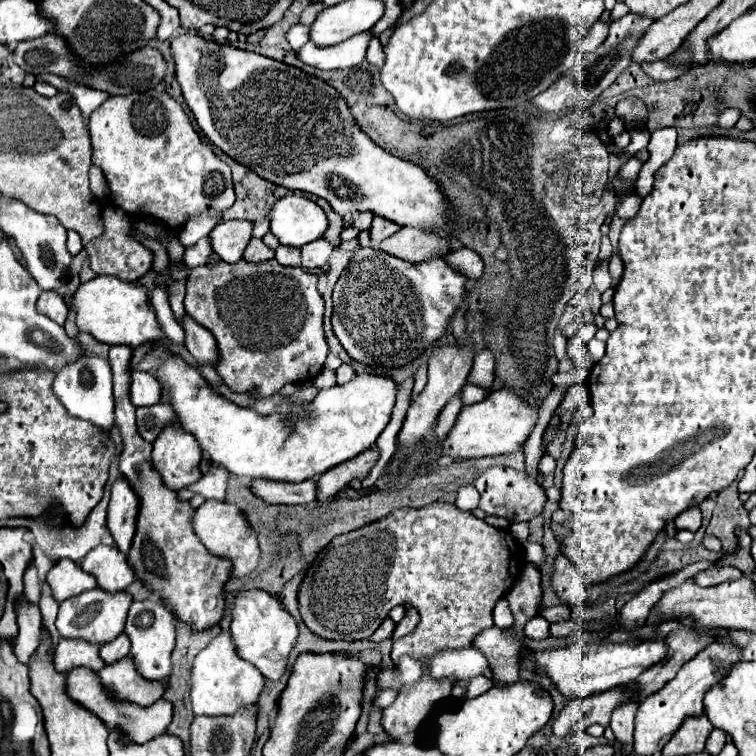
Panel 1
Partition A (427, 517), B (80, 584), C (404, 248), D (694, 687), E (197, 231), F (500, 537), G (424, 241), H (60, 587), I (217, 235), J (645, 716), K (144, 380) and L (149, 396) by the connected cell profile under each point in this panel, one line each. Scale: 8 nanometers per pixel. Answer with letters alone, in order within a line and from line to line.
A F
B H
C G
D J
E
I
K L

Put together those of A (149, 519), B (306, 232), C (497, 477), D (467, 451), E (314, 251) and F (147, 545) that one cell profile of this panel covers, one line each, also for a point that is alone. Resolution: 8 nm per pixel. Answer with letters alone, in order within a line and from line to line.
A F
B
C
D
E

